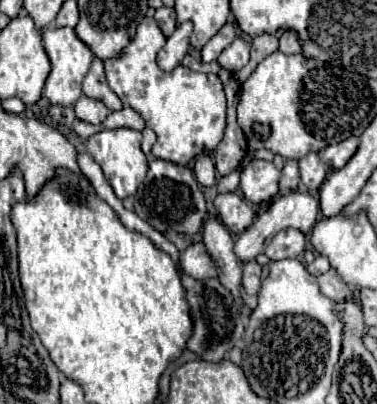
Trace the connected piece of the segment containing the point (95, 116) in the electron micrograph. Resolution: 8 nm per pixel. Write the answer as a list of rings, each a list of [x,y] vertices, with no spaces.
[[[82,95],[76,105],[74,105],[74,111],[76,111],[76,117],[86,121],[86,123],[92,123],[92,125],[100,125],[106,117],[108,117],[108,109],[102,101],[96,101],[96,99],[90,99],[86,95]]]

